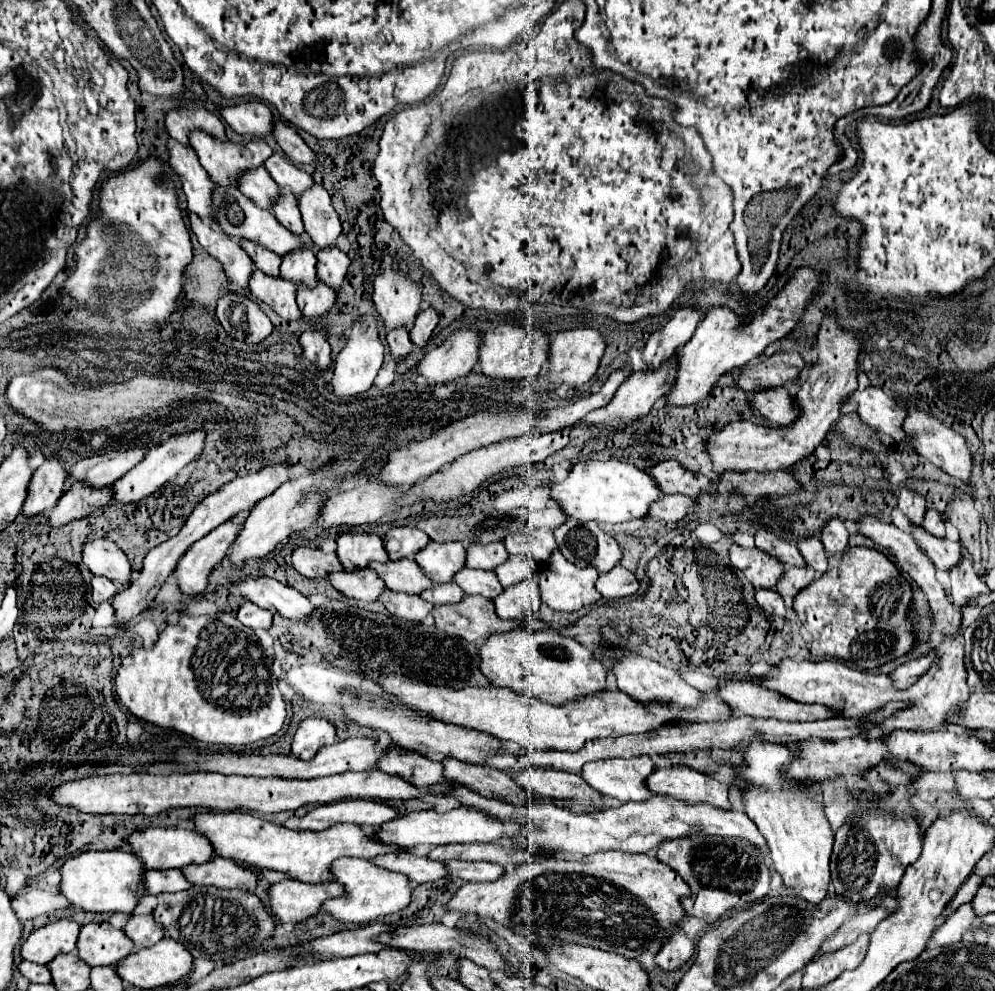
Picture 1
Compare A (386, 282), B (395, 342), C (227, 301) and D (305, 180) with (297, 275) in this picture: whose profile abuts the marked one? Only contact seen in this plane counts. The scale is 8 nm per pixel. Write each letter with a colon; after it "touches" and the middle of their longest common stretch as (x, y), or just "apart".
A: apart
B: apart
C: apart
D: apart

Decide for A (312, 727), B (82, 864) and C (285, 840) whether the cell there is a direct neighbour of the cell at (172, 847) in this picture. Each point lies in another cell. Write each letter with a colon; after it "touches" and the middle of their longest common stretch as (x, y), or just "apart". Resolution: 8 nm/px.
A: apart
B: touches (135, 856)
C: touches (206, 838)

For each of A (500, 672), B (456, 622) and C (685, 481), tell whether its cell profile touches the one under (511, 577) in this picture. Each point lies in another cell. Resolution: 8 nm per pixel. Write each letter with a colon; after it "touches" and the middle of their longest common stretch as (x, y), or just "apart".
A: apart
B: apart
C: apart

